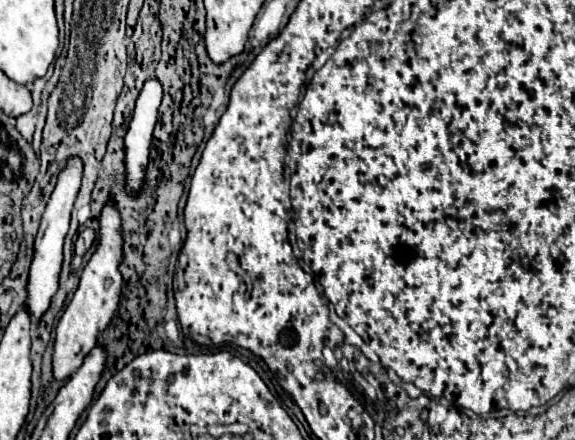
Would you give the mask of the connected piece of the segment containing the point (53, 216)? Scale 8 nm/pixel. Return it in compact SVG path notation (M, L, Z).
M73 158L69 160L69 164L65 166L65 170L59 176L59 182L47 202L47 208L43 212L41 218L41 226L39 226L39 234L35 238L35 252L33 252L33 260L31 260L31 268L29 268L29 278L27 278L27 312L31 314L31 318L35 322L41 320L41 316L49 310L53 296L59 290L59 272L61 272L61 262L63 262L63 240L67 236L69 230L69 214L73 208L73 202L77 198L79 186L81 186L81 170L83 164L81 160Z

